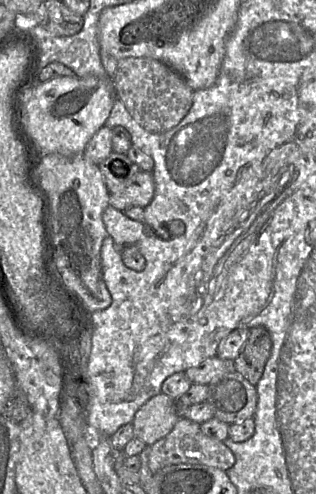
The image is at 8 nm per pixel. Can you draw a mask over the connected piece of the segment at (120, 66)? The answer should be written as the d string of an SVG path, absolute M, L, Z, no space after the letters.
M127 57L117 60L117 70L112 81L117 98L131 116L152 133L160 134L175 127L187 115L193 103L194 91L184 78L156 59Z

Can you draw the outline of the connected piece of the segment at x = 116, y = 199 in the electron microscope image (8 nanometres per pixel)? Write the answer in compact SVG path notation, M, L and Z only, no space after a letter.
M139 171L134 181L120 193L110 193L110 205L124 211L138 206L145 208L150 204L155 193L155 182L152 172Z

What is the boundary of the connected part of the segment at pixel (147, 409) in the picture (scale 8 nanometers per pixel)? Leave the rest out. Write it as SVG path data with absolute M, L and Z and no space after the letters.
M160 393L135 413L132 421L134 435L146 445L153 445L171 432L178 418L176 401Z

